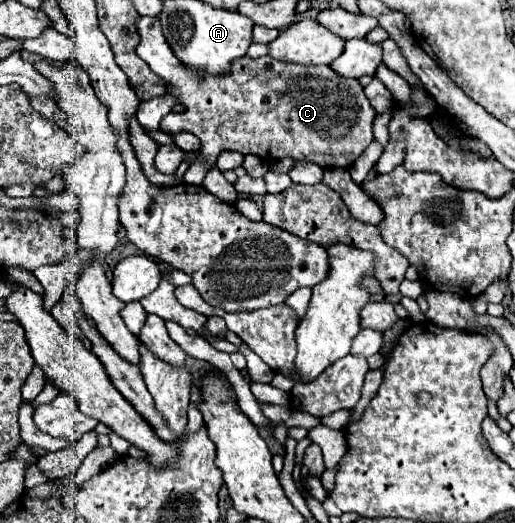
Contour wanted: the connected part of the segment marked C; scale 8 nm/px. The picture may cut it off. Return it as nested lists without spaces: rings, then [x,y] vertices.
[[[143,16],[137,20],[137,30],[141,42],[137,46],[137,54],[149,64],[149,68],[161,76],[169,86],[173,86],[171,94],[185,104],[185,112],[181,116],[165,116],[161,120],[161,130],[167,134],[191,132],[201,140],[199,158],[185,172],[187,184],[201,184],[205,172],[217,162],[217,156],[223,150],[235,150],[241,154],[253,154],[265,160],[281,160],[293,158],[297,162],[313,162],[321,168],[349,168],[363,150],[373,140],[373,120],[375,112],[363,94],[363,88],[357,80],[337,76],[329,66],[301,66],[291,62],[277,62],[271,56],[261,56],[251,60],[243,56],[235,60],[231,66],[231,74],[227,76],[199,76],[197,72],[189,72],[171,52],[165,36],[161,32],[161,22],[151,16]]]

